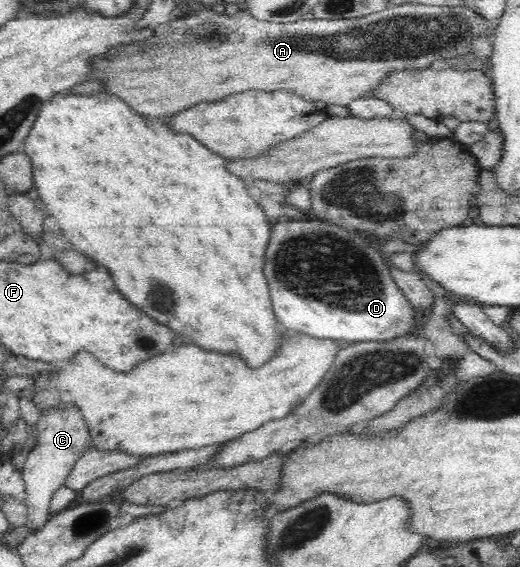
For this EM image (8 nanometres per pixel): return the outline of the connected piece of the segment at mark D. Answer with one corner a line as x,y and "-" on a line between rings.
283,219
273,224
265,250
267,276
275,318
284,328
313,338
349,342
390,341
403,335
417,335
414,306
392,279
389,263
368,238
351,233
323,219

